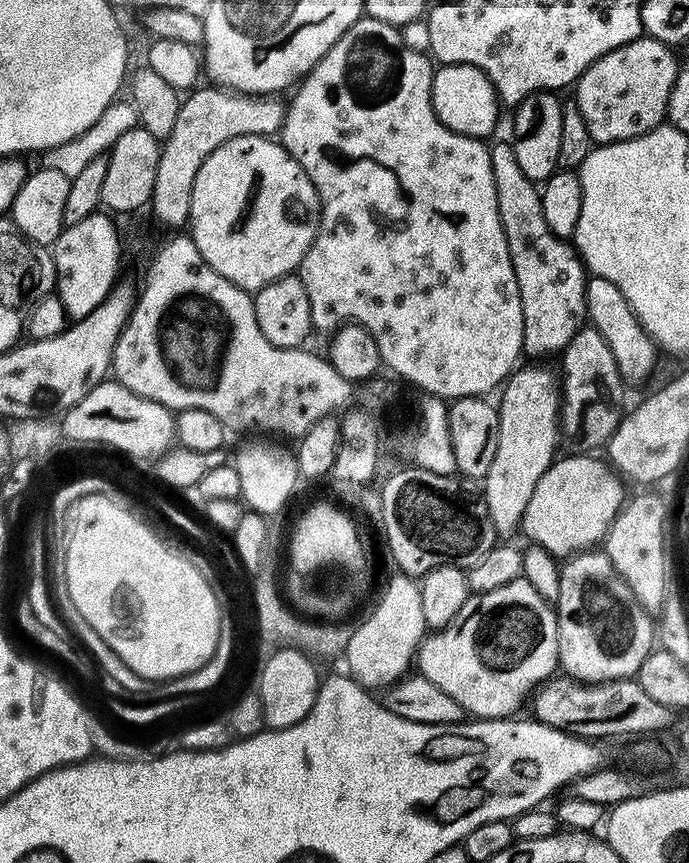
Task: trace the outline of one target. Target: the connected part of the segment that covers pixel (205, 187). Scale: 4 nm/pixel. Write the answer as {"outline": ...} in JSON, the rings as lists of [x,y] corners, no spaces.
{"outline":[[[236,136],[218,146],[194,178],[187,222],[192,228],[190,243],[222,278],[255,289],[256,280],[269,279],[272,256],[279,252],[293,252],[296,258],[304,255],[309,235],[304,199],[313,192],[308,175],[279,139]]]}

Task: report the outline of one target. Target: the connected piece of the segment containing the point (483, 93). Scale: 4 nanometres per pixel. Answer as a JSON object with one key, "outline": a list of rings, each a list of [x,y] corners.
{"outline":[[[445,64],[433,71],[432,109],[451,132],[460,136],[488,138],[496,128],[499,106],[496,87],[488,81],[488,75],[482,70],[469,64]]]}

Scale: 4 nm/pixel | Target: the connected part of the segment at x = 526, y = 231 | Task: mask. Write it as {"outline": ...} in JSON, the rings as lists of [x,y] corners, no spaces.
{"outline":[[[492,144],[492,173],[508,257],[520,295],[524,319],[523,351],[532,356],[559,353],[578,331],[576,316],[586,312],[586,268],[567,239],[548,231],[537,185],[518,167],[512,144]]]}

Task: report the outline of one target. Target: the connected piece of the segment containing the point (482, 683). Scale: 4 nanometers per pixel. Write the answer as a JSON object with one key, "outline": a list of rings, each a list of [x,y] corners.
{"outline":[[[517,578],[506,582],[505,585],[498,586],[497,589],[492,589],[489,592],[483,593],[479,597],[480,605],[471,612],[465,611],[463,614],[456,617],[447,628],[439,629],[435,634],[425,635],[420,642],[420,651],[418,653],[418,672],[419,675],[425,676],[430,682],[439,689],[444,690],[446,694],[454,698],[455,702],[460,703],[465,713],[471,714],[473,717],[481,720],[502,720],[505,718],[512,718],[517,715],[516,712],[526,701],[533,695],[534,690],[540,688],[542,684],[555,677],[558,672],[558,665],[560,663],[560,626],[558,623],[557,613],[554,611],[553,605],[542,598],[538,594],[538,590],[530,584],[525,578]]]}

